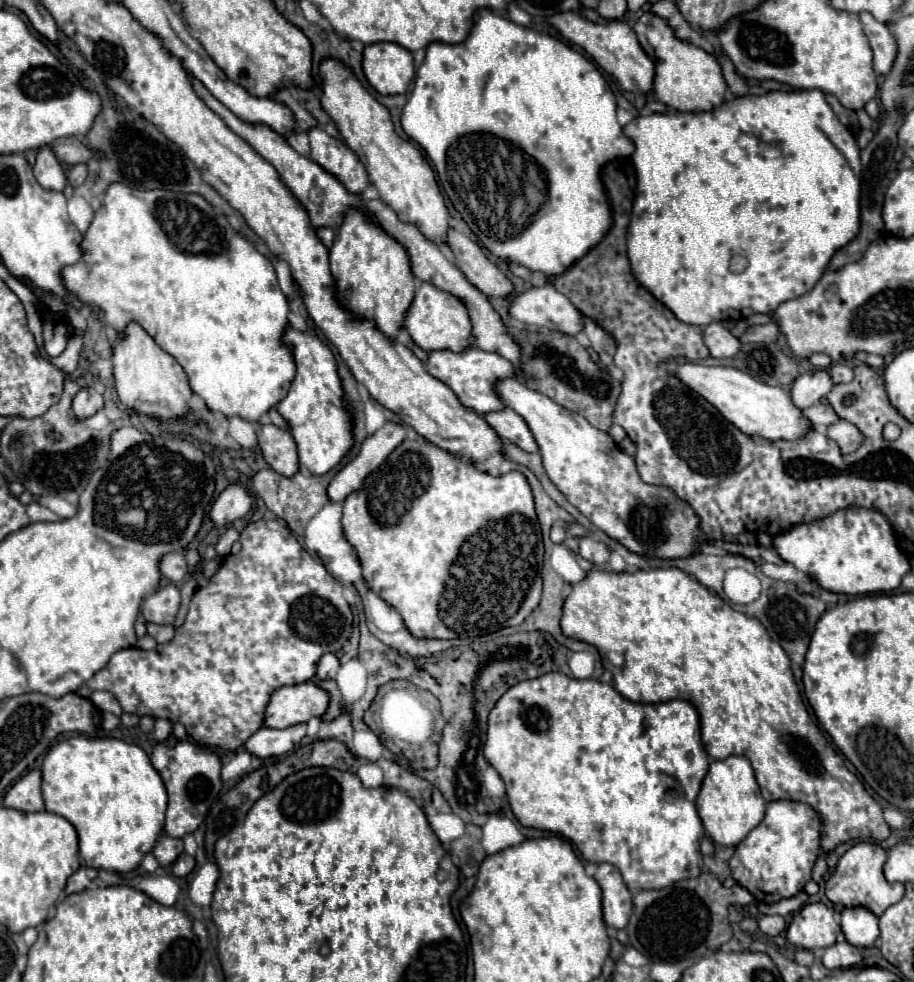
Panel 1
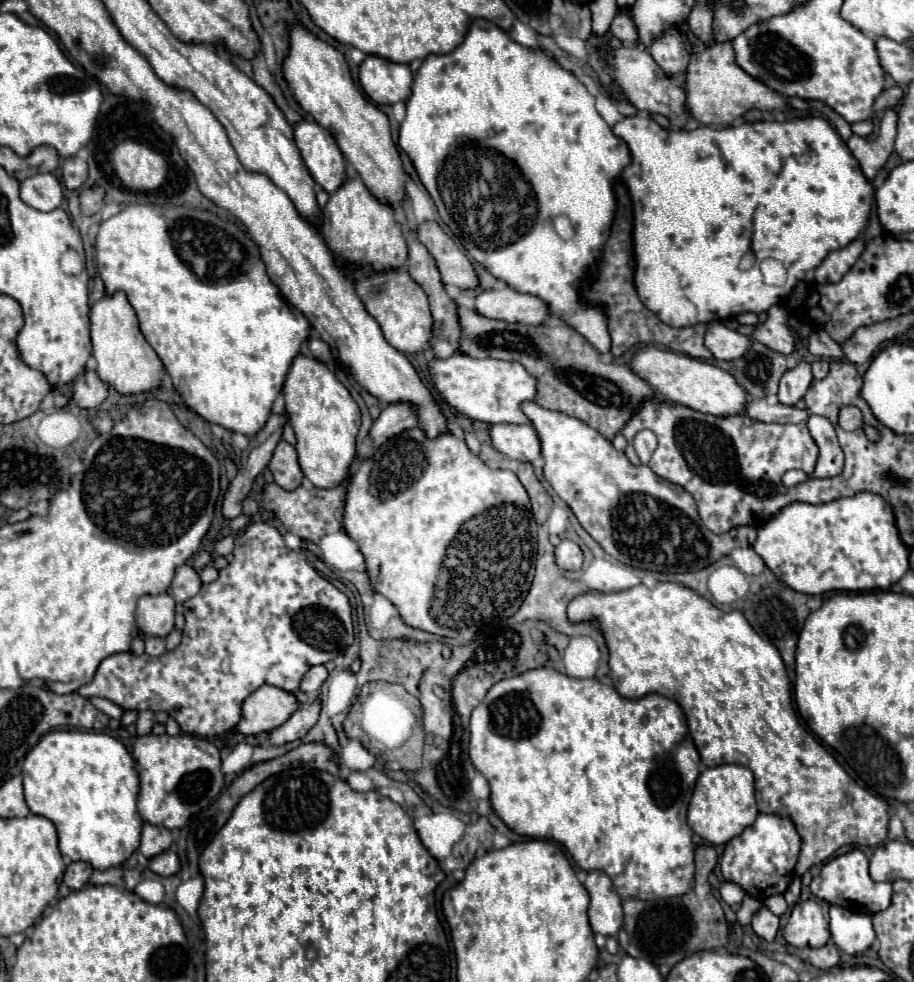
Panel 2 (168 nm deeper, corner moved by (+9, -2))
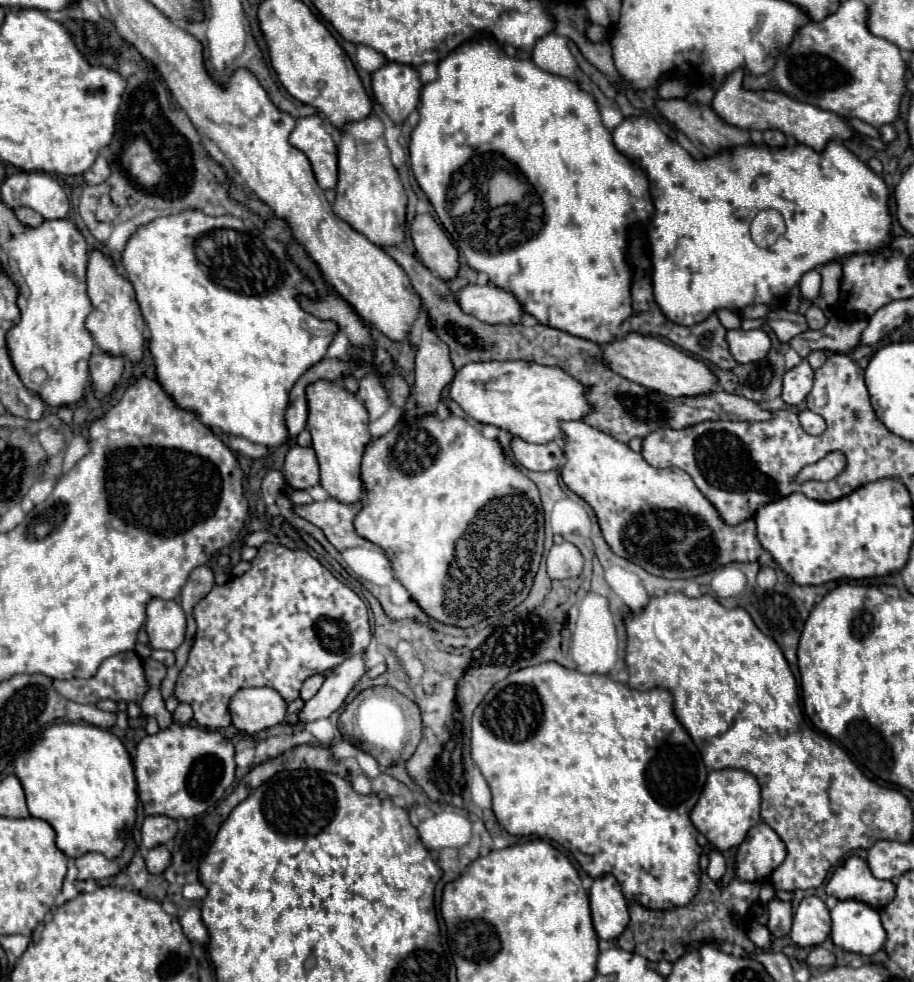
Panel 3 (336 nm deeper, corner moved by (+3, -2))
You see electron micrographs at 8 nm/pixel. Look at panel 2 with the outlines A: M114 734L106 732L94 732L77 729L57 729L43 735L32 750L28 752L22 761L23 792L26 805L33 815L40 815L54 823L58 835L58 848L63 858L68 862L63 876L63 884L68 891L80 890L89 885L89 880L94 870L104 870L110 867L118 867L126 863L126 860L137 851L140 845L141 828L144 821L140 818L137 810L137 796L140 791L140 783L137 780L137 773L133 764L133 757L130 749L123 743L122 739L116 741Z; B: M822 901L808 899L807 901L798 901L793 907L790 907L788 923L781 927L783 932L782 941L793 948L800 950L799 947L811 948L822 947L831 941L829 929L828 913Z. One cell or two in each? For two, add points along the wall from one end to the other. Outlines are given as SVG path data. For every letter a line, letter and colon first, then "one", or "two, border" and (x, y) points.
A: two, border (68, 862), (85, 860), (95, 869)
B: one

